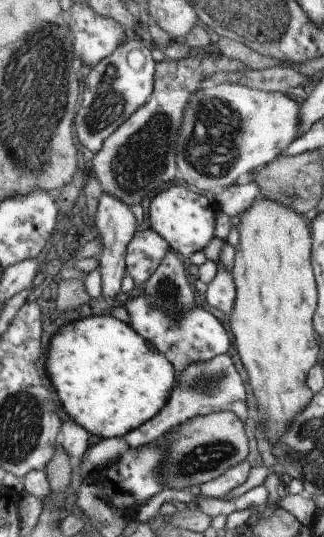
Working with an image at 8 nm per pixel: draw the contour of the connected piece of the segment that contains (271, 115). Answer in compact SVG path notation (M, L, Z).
M241 82L237 83L221 83L218 85L204 87L199 89L197 92L194 92L190 102L187 103L186 110L183 111L182 116L182 126L181 131L176 136L177 138L177 146L175 153L176 167L179 170L179 176L181 176L181 180L185 182L185 184L189 184L189 186L195 186L195 188L199 188L199 190L203 190L203 192L212 192L218 193L220 190L226 189L230 185L233 184L233 181L236 180L239 174L243 174L243 172L249 172L251 170L255 170L258 167L262 167L267 163L270 163L274 159L280 156L280 152L284 150L286 146L289 146L293 140L298 136L298 128L299 128L299 104L296 103L291 98L288 98L284 93L280 93L277 91L264 91L261 89L256 89L254 86L247 86L242 84Z

